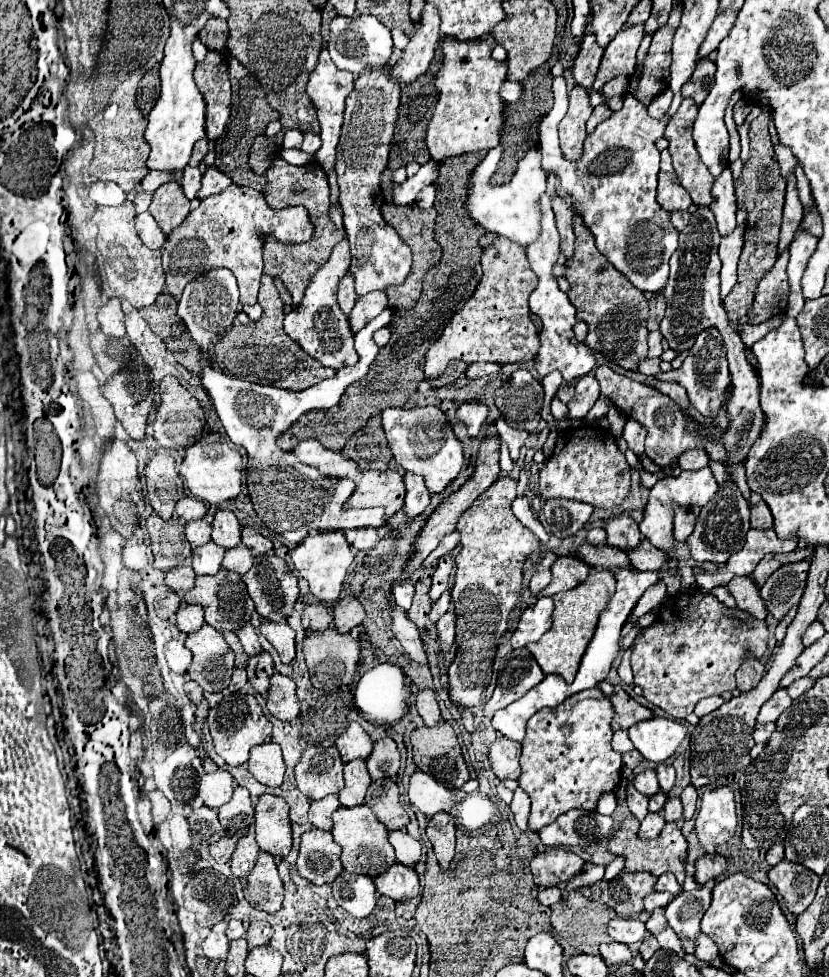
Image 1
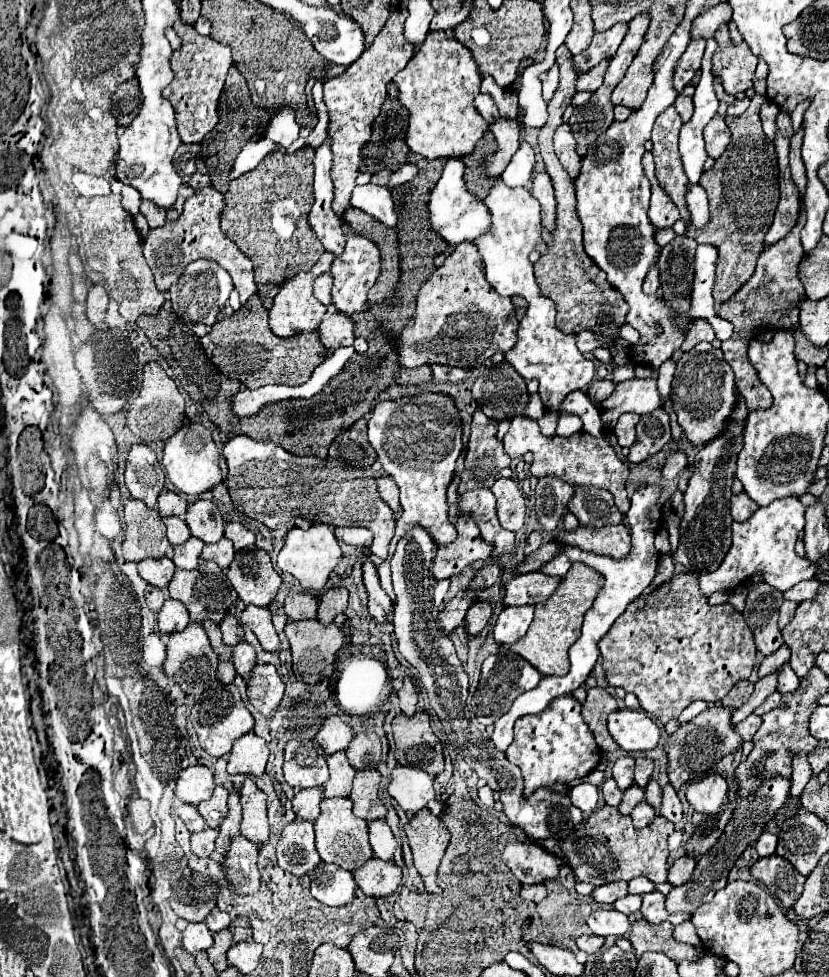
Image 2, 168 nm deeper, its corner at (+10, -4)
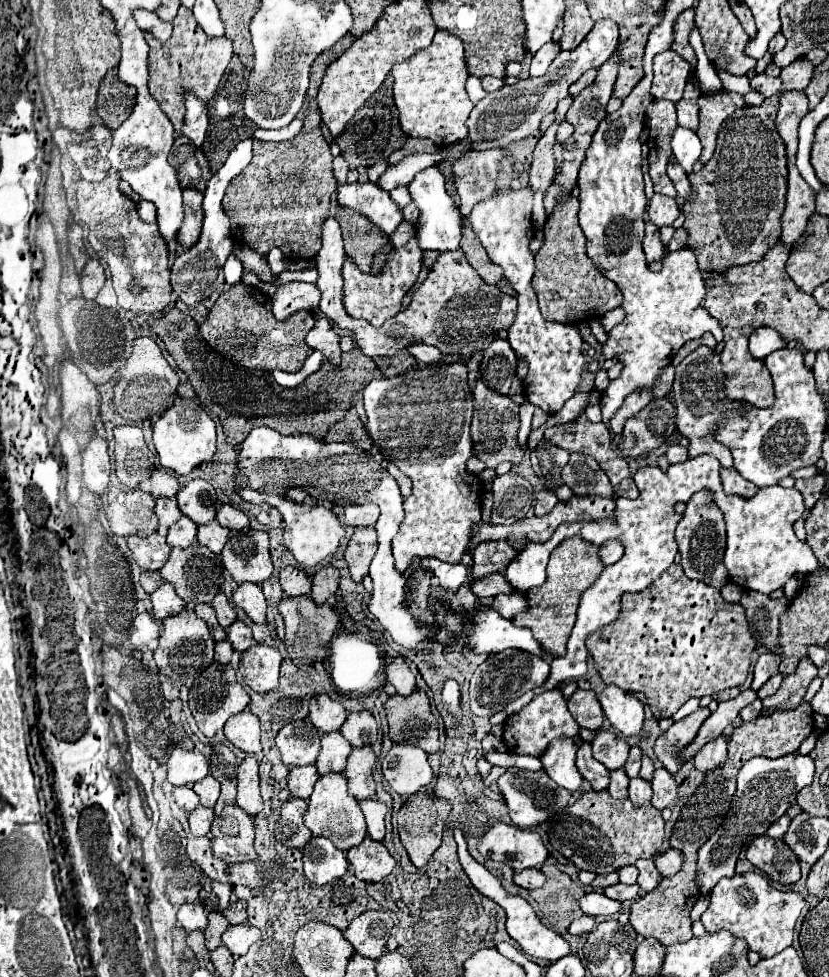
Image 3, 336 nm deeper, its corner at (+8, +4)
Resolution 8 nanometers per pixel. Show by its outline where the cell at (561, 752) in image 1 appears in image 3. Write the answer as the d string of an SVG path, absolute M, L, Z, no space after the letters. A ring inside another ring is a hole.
M552 689L552 691L544 691L544 693L536 695L536 699L532 699L532 703L528 703L528 707L522 707L522 711L518 711L516 715L510 715L506 719L504 743L506 743L508 751L512 751L516 755L540 757L552 739L574 737L574 735L578 735L578 731L580 731L580 727L572 719L572 715L566 707L564 695L558 689Z

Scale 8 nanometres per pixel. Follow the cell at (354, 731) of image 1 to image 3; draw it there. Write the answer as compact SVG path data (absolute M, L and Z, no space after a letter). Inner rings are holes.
M314 695L310 699L310 721L314 723L314 727L322 733L330 733L330 731L338 731L342 727L342 723L346 721L346 709L342 707L342 703L332 701L328 695Z

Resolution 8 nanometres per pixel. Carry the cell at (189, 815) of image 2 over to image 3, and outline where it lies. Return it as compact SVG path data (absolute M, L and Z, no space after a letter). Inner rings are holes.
M174 787L172 797L174 797L176 805L178 805L178 807L182 807L184 811L192 811L192 809L200 803L198 795L196 795L190 787Z

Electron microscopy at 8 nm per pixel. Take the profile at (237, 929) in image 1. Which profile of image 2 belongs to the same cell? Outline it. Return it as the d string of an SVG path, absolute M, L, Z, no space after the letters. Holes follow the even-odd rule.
M216 911L216 913L212 913L212 915L206 919L206 925L208 925L208 929L210 929L212 933L218 933L218 931L224 931L224 929L230 927L230 917L228 917L226 913Z

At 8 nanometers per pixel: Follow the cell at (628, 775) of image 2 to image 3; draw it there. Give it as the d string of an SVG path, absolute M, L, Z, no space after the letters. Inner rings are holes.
M598 729L594 731L594 739L590 741L590 745L594 759L598 759L606 769L612 771L624 767L630 745L622 737L610 733L608 729Z

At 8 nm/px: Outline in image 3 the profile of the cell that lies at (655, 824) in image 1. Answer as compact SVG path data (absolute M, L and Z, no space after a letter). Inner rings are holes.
M634 777L630 779L630 785L628 785L628 797L632 799L632 803L648 803L650 797L652 797L652 789L650 789L650 783L644 781L642 777Z

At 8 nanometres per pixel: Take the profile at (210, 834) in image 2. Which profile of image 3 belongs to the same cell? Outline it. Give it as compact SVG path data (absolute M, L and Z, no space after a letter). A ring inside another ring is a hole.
M198 805L198 807L188 815L190 831L192 831L194 835L208 835L212 819L214 819L214 809L208 809L208 807Z

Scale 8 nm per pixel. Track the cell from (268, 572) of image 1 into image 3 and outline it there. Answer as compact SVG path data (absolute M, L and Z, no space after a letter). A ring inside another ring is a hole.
M244 527L240 531L230 531L228 543L222 549L222 565L232 575L236 583L262 583L272 575L272 561L270 561L270 549L268 549L268 533L256 531L250 527Z

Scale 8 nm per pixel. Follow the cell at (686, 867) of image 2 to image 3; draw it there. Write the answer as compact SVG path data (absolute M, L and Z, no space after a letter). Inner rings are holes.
M668 849L654 859L654 865L660 871L660 875L664 875L664 877L676 875L680 871L680 865L682 865L682 853L676 849Z

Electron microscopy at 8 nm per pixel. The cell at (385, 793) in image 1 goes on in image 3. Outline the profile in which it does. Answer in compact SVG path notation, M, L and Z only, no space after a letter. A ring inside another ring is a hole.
M354 747L350 751L344 777L348 779L348 791L356 799L374 797L376 791L376 783L372 777L374 765L376 765L376 755L370 747Z

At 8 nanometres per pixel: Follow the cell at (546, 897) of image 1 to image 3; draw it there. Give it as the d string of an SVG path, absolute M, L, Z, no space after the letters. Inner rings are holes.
M524 869L524 871L518 871L514 873L514 881L524 887L524 889L536 889L540 885L544 885L544 875L540 873L540 869Z

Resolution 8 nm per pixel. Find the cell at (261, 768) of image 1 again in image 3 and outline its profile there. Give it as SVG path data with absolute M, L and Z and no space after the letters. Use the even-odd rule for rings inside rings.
M248 709L242 711L240 715L232 715L232 719L228 719L228 723L224 725L224 733L226 739L242 749L244 753L260 753L262 745L260 745L260 721L254 713L250 713Z

